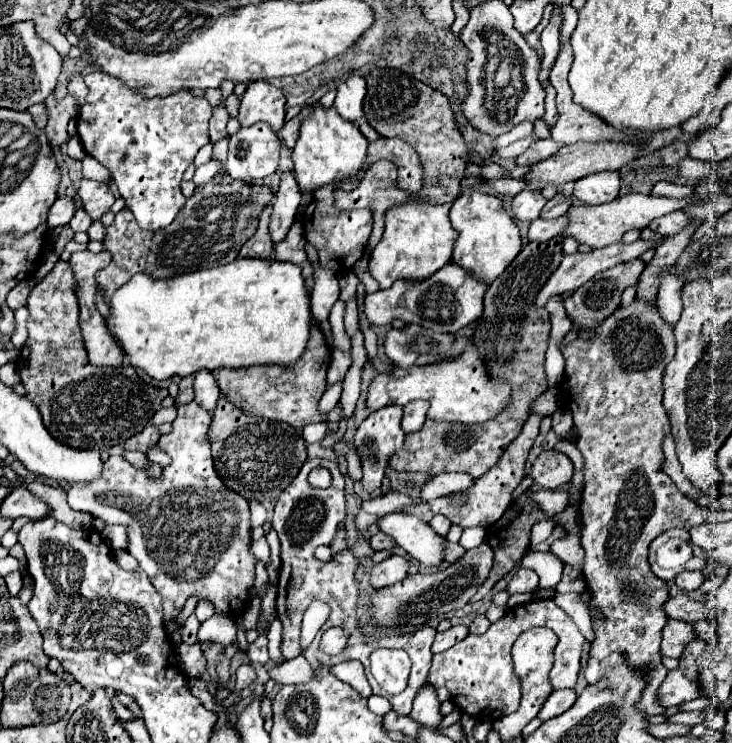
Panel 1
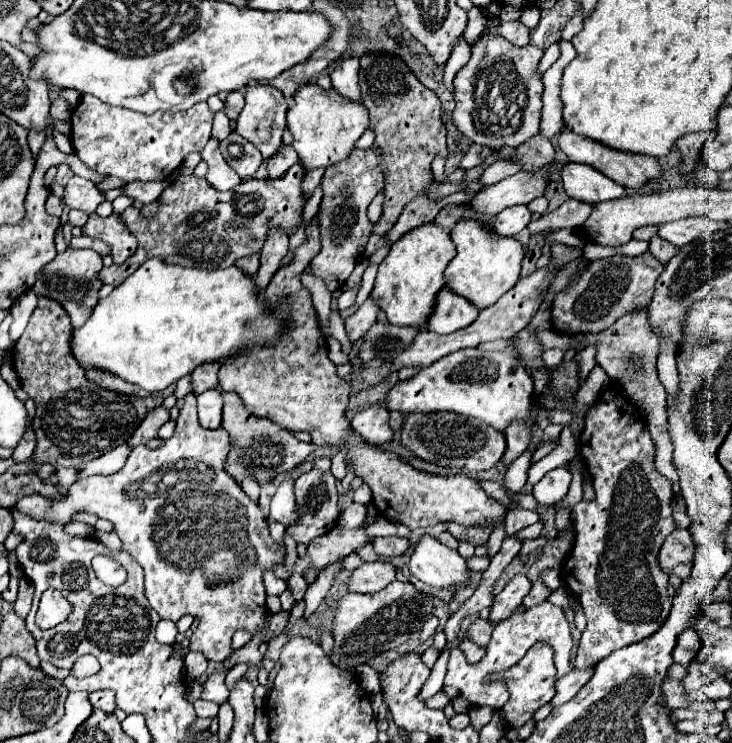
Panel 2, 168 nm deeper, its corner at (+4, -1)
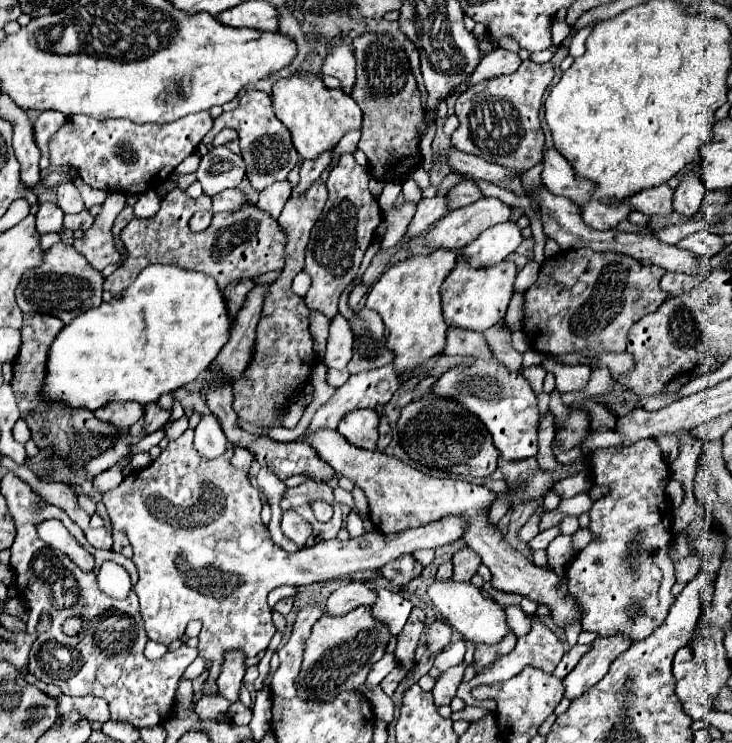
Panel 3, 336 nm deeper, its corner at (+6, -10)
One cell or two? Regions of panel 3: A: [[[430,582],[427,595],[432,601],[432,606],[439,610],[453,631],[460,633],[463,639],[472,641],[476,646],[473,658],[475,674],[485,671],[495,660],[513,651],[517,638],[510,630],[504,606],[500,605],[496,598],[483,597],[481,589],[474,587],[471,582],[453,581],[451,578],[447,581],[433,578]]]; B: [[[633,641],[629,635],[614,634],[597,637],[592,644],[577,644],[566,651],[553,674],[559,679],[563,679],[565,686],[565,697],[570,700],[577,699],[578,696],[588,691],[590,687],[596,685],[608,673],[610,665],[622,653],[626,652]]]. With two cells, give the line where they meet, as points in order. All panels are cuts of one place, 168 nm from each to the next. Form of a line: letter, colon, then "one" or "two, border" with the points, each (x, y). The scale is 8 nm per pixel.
A: two, border (511, 630), (497, 644), (478, 644), (476, 646)
B: two, border (591, 644), (589, 649), (563, 677), (563, 680)

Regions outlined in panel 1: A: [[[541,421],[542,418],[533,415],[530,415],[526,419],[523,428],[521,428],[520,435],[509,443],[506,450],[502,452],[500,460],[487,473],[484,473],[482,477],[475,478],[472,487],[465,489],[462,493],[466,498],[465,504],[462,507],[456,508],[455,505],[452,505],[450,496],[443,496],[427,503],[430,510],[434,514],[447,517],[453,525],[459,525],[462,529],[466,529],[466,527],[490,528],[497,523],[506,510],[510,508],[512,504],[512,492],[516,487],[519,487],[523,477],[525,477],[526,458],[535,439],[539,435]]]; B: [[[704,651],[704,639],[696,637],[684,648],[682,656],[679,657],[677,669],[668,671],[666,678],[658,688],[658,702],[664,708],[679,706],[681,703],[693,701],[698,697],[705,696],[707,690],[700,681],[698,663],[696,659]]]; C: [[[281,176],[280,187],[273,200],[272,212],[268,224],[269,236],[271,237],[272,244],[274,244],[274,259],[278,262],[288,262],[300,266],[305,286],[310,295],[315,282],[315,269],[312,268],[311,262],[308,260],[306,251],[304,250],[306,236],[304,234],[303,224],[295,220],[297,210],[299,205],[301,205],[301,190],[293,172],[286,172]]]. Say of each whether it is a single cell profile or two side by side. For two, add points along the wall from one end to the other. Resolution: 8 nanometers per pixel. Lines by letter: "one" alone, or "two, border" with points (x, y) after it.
A: one
B: one
C: two, border (295, 220), (283, 239), (274, 245)

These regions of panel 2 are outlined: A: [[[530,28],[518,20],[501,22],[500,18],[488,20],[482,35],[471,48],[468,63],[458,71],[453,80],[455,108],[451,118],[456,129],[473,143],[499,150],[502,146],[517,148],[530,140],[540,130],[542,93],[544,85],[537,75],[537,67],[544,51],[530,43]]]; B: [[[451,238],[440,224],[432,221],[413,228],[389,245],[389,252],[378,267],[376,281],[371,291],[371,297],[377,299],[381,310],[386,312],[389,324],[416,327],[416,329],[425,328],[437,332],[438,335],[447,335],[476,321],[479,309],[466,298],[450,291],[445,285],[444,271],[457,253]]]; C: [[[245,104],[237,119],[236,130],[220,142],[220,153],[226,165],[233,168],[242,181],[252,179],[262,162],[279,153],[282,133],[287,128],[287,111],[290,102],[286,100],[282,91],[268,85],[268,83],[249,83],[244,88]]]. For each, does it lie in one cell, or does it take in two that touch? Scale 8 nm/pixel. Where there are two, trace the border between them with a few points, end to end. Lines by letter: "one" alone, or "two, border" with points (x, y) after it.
A: two, border (501, 22), (497, 31), (502, 36), (515, 45), (520, 46), (529, 43)
B: two, border (445, 285), (437, 292), (424, 327)
C: two, border (233, 132), (241, 137), (245, 137), (261, 153), (265, 160)

